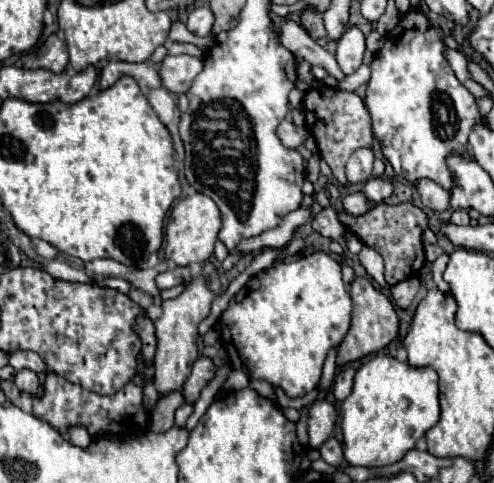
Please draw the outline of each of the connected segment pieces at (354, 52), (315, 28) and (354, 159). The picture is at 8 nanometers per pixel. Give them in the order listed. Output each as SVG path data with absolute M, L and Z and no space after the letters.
M352 26L338 40L336 60L338 60L340 70L346 76L352 74L352 72L356 72L362 66L362 54L364 54L364 34L356 26Z
M306 10L302 16L300 16L300 24L302 28L314 38L326 38L326 30L324 30L324 24L322 24L322 16L312 12L312 10Z
M358 148L356 152L352 152L350 160L346 162L346 180L350 184L366 182L372 176L372 162L374 154L370 148Z

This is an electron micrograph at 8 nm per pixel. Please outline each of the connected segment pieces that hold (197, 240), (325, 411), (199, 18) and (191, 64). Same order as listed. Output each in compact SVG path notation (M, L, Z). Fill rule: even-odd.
M200 192L186 196L172 208L170 218L168 218L166 248L164 248L166 258L174 260L178 266L188 266L194 262L204 264L212 256L220 226L222 226L220 212L218 212L218 206L214 204L214 200L210 200L208 196L202 196Z
M316 400L306 416L308 424L308 438L310 448L320 448L322 442L326 442L334 430L336 422L336 410L328 400Z
M194 8L186 20L186 28L196 36L210 36L212 24L214 24L214 14L210 12L210 8Z
M168 54L162 60L162 68L160 68L160 78L164 88L174 94L184 94L190 88L194 76L202 72L202 66L204 66L202 58L186 56L186 54L182 56Z

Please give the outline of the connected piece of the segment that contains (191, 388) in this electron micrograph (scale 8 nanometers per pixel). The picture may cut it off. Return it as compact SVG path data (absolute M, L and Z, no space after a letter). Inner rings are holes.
M200 356L194 362L192 372L190 372L190 376L186 378L186 382L182 386L184 402L186 404L194 404L198 400L198 396L200 396L200 390L214 378L214 374L216 374L216 366L212 364L212 360Z

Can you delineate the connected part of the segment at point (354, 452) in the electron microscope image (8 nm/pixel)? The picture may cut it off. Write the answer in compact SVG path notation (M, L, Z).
M374 356L354 376L352 394L342 402L340 428L344 436L344 458L350 466L388 466L438 422L438 374L432 368L410 368L390 356Z

